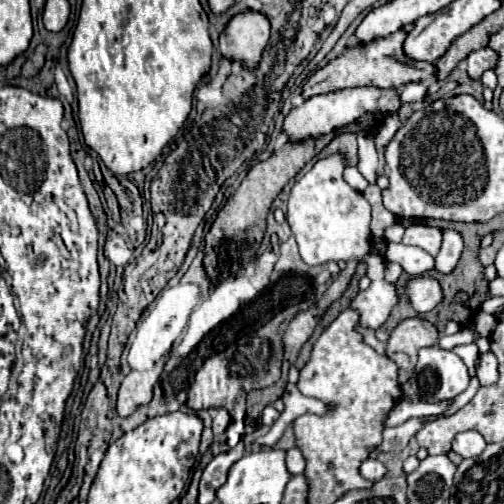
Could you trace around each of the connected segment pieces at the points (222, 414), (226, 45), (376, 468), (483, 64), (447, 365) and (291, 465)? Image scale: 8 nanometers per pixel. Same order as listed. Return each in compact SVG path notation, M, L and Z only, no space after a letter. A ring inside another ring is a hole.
M219 408L219 410L215 410L215 414L213 414L213 434L215 434L215 438L219 438L223 432L225 432L225 428L229 426L229 414L227 414L227 410L225 408Z
M247 10L235 14L219 36L219 50L225 58L257 66L269 42L269 20L263 12Z
M369 456L367 460L363 460L363 464L361 464L361 474L367 478L367 480L371 480L371 482L377 482L377 480L381 480L383 476L385 476L385 466L377 460L377 458L373 458L373 456Z
M481 48L481 50L471 52L466 58L469 78L473 80L480 79L485 70L495 66L495 62L497 62L497 54L489 48Z
M429 346L419 350L419 362L411 384L419 400L439 402L459 396L469 386L469 374L467 366L455 352Z
M289 448L285 450L287 454L287 470L295 476L295 474L301 474L305 470L305 458L301 454L299 448Z

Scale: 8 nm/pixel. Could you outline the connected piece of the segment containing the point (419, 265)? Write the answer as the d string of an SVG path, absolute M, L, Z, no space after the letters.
M387 244L387 260L401 264L401 268L411 276L423 276L433 270L433 256L417 246L405 244Z

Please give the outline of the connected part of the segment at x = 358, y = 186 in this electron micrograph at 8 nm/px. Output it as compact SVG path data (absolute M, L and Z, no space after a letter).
M347 166L345 170L343 170L343 178L345 178L345 182L351 186L351 188L355 188L355 190L365 190L365 186L367 186L367 180L361 176L361 172L355 168L355 166Z

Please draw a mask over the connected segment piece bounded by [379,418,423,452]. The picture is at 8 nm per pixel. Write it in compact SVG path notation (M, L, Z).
M411 418L401 426L385 428L383 430L383 444L379 446L383 452L401 452L409 440L417 434L417 430L423 426L423 418Z

